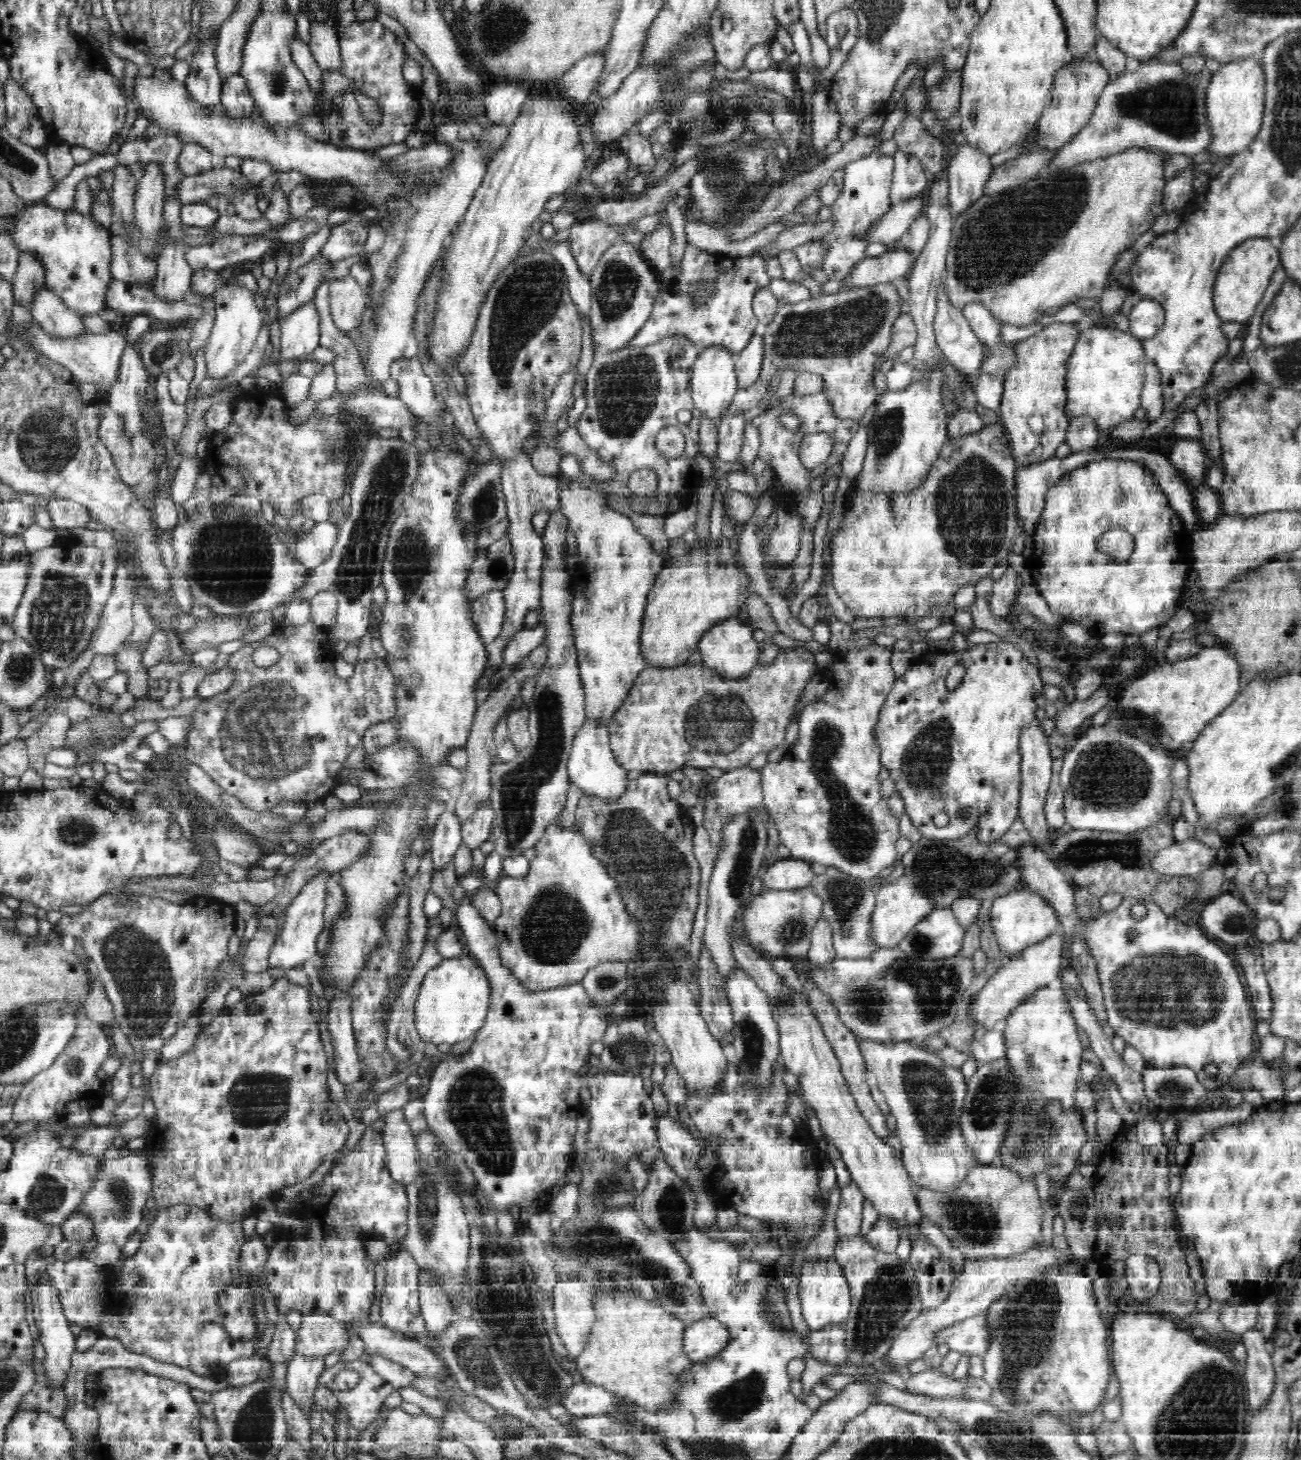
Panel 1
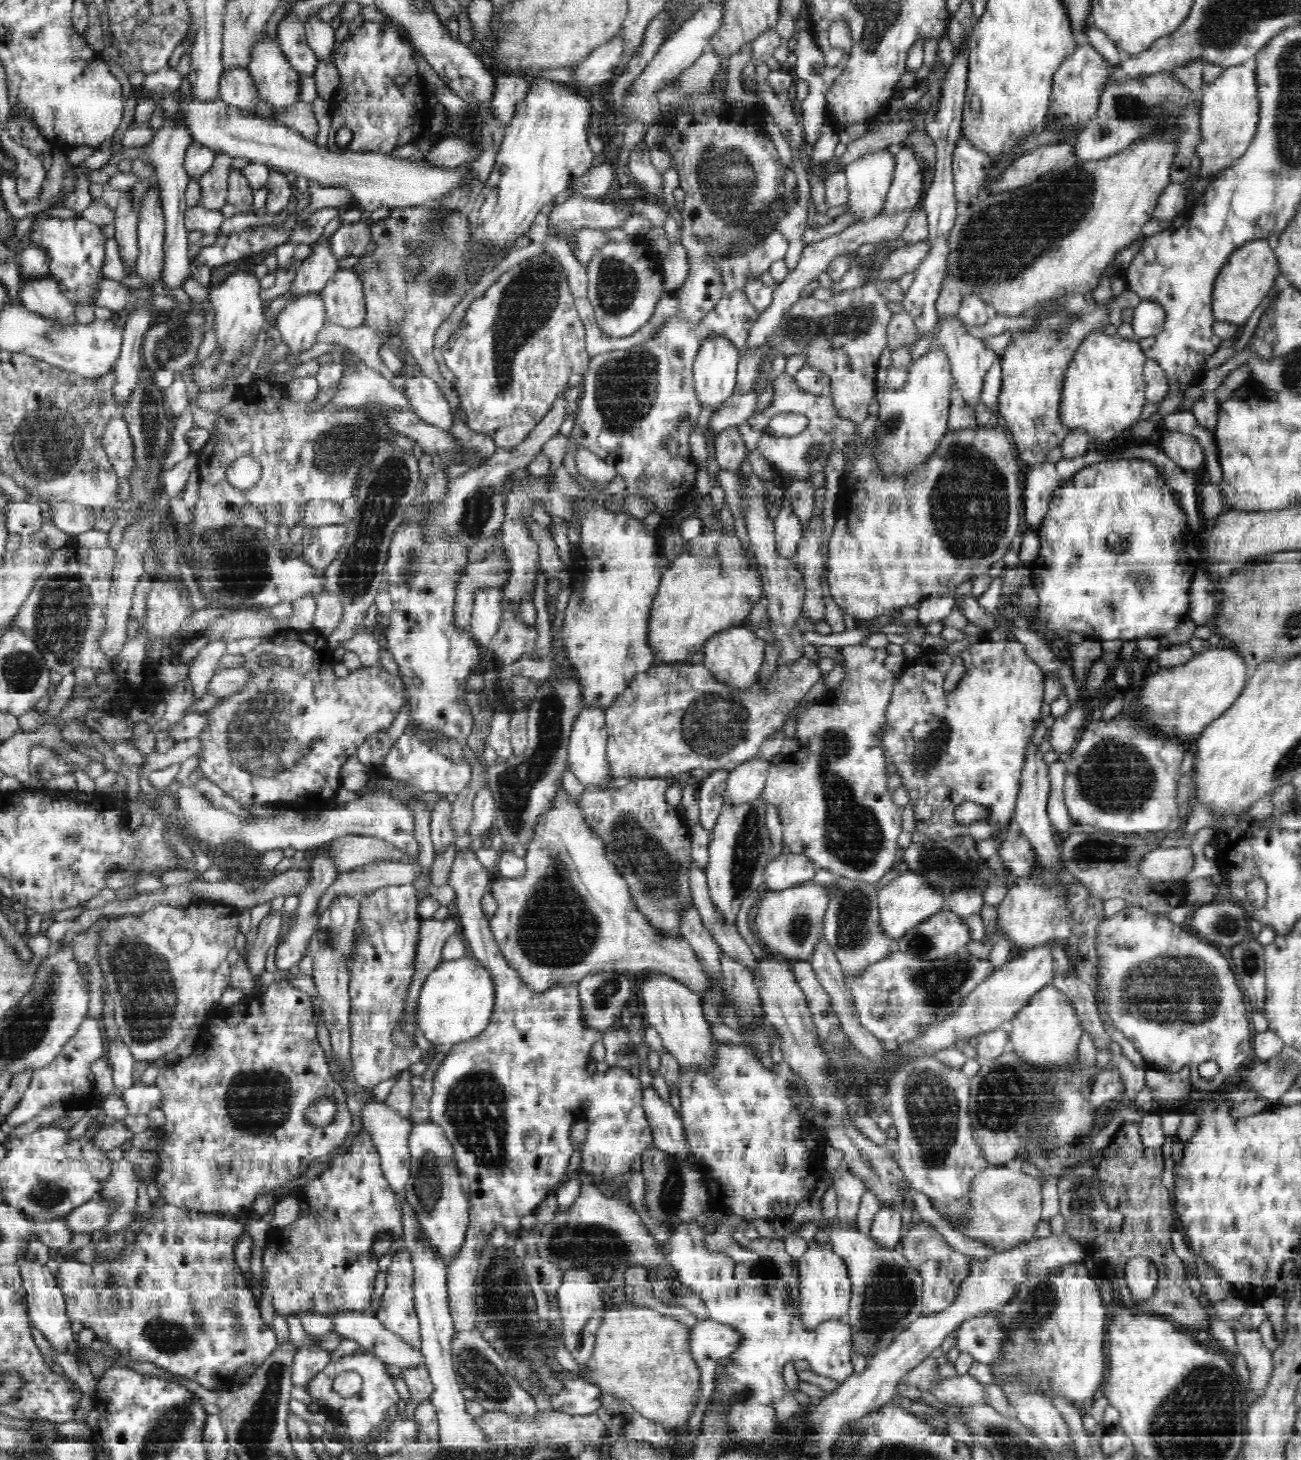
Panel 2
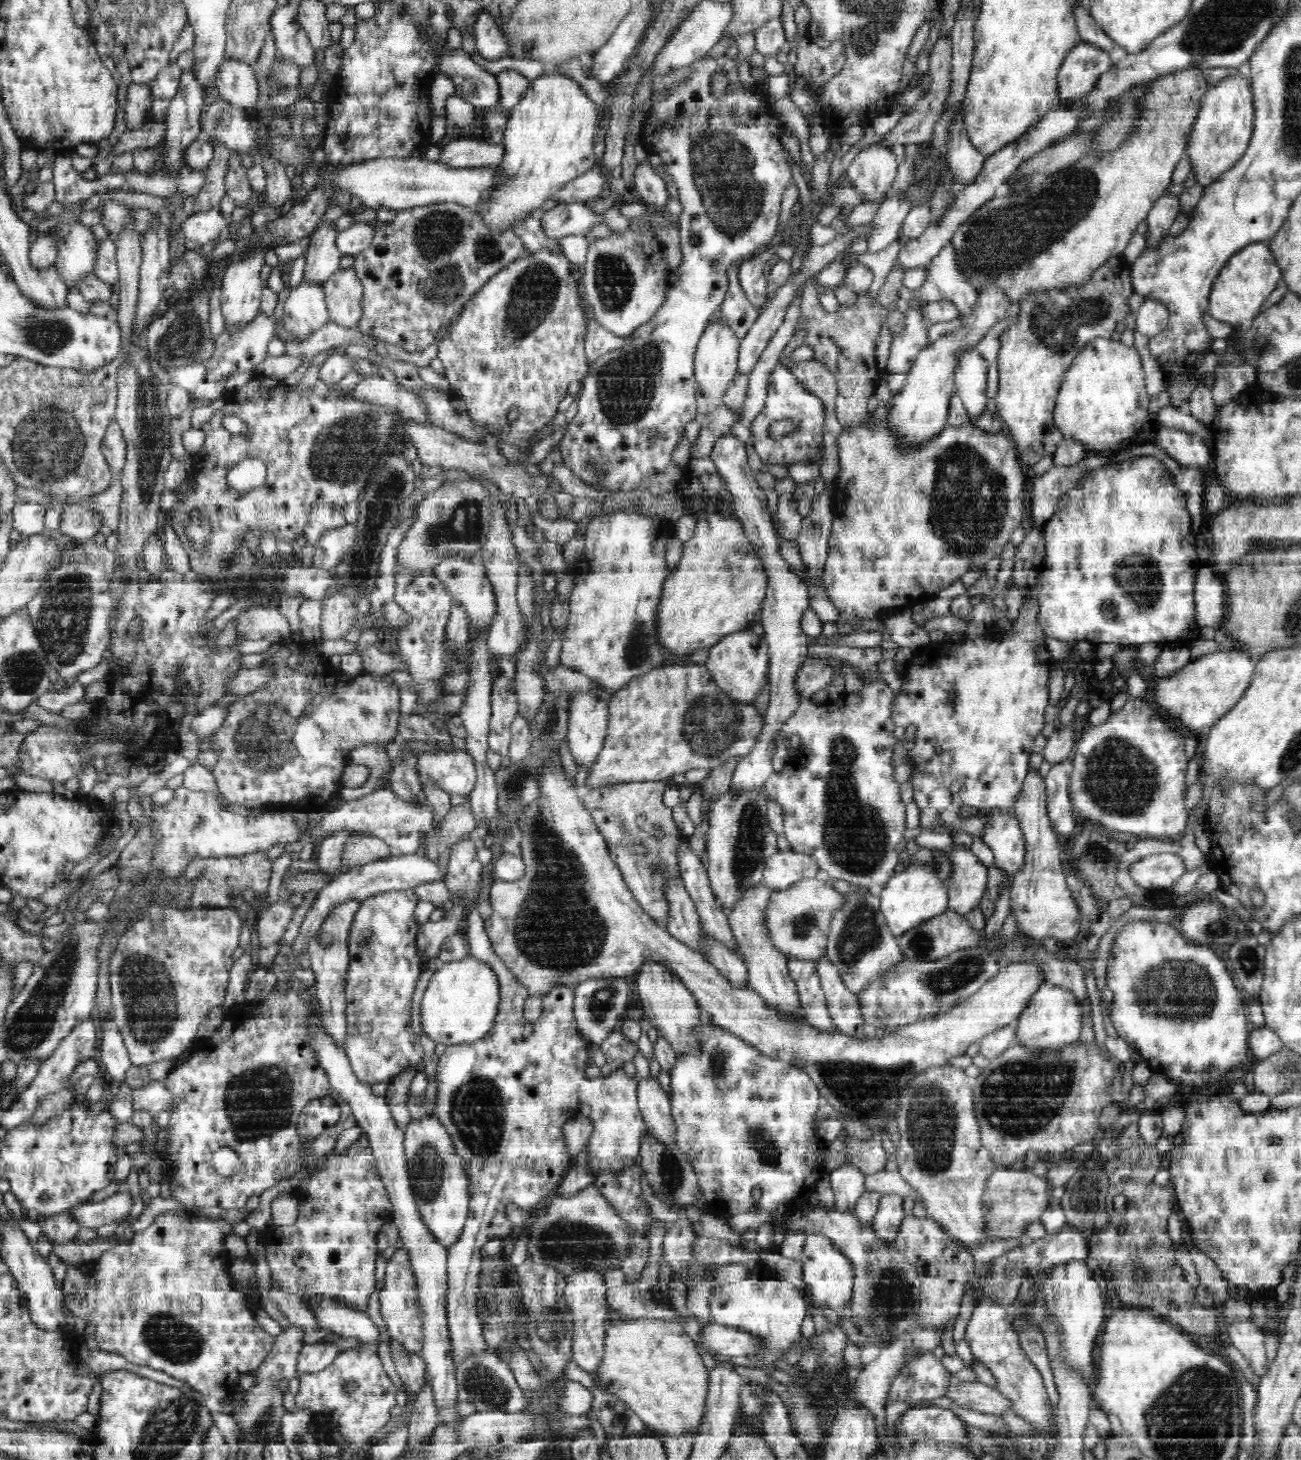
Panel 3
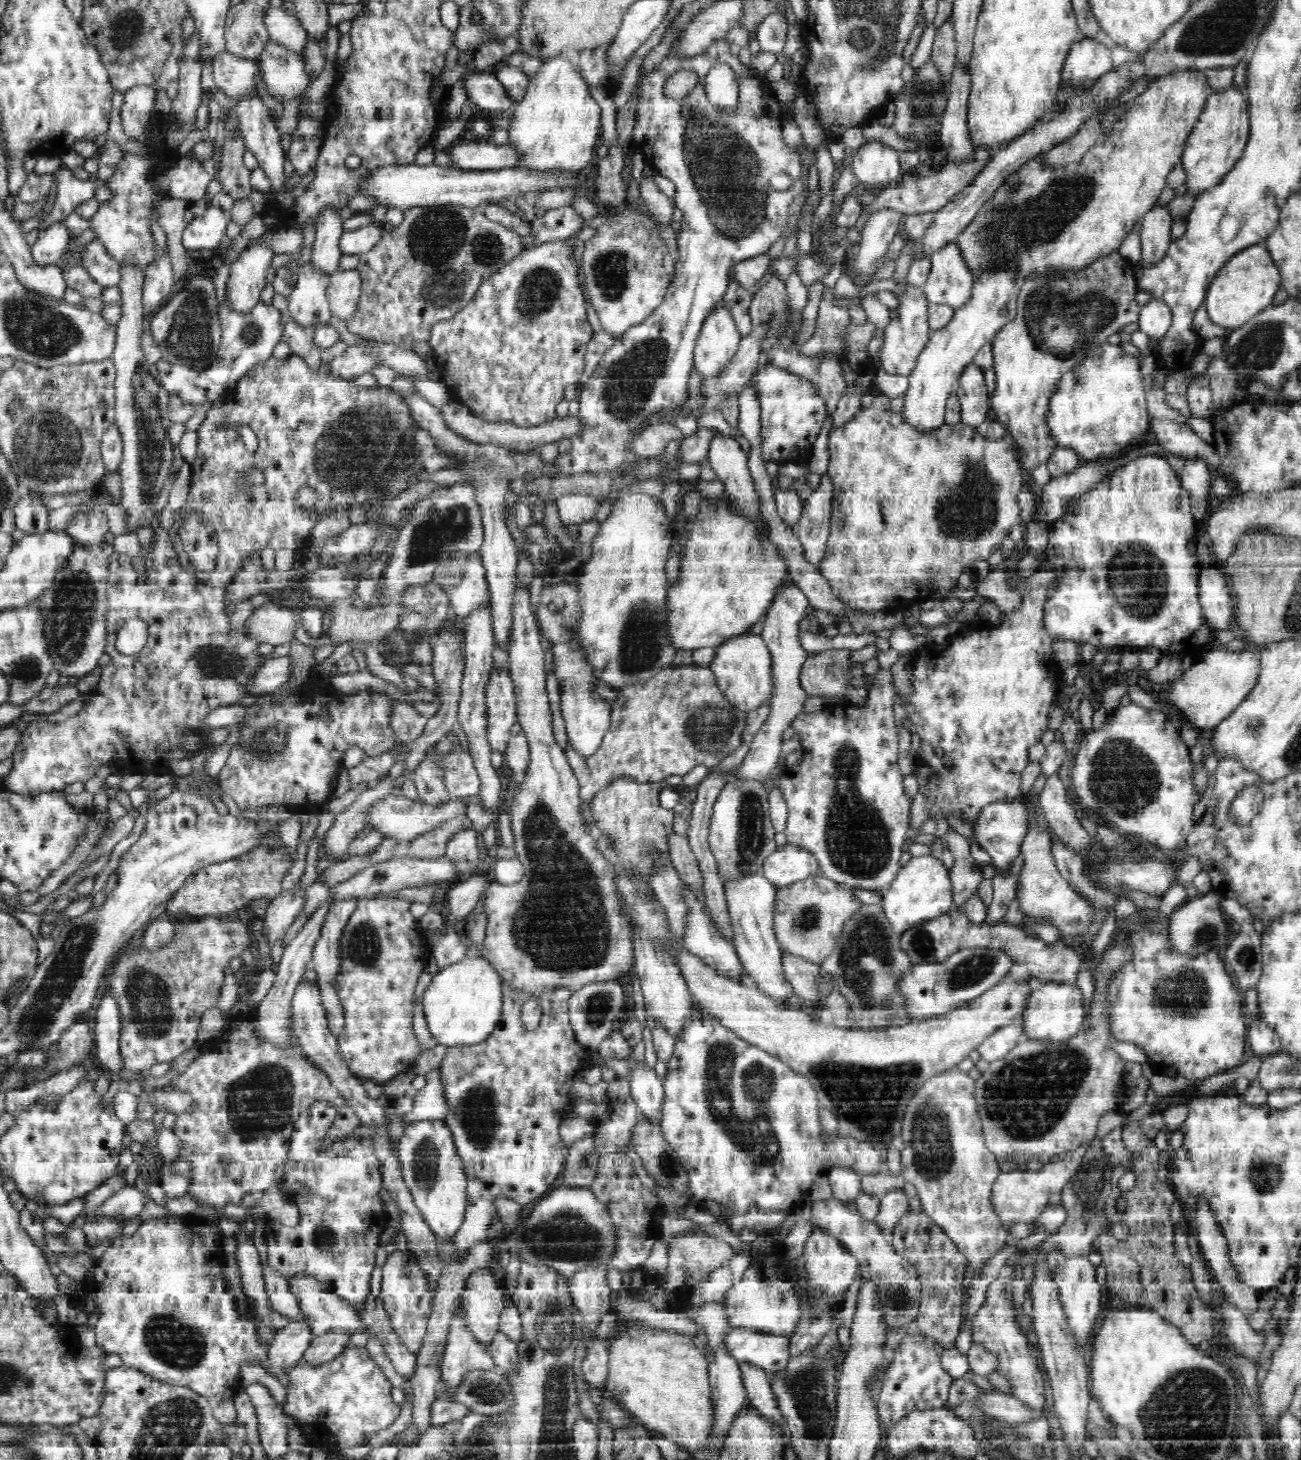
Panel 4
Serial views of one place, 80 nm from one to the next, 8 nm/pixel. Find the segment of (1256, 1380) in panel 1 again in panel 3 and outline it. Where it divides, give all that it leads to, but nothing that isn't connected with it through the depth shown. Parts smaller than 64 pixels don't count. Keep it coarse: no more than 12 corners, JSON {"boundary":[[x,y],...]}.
{"boundary":[[1244,1318],[1225,1335],[1260,1378],[1270,1366],[1263,1329]]}

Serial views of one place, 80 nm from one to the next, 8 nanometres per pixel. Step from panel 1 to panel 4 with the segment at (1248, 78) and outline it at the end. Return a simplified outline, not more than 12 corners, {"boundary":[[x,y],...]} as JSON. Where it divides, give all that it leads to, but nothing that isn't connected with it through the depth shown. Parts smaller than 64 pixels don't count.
{"boundary":[[1238,85],[1214,91],[1181,156],[1187,192],[1217,186],[1249,139]]}

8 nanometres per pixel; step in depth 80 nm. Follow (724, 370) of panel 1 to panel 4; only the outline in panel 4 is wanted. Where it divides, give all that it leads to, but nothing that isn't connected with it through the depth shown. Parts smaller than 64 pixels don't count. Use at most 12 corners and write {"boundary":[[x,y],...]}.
{"boundary":[[724,304],[695,346],[702,380],[718,380],[743,338]]}

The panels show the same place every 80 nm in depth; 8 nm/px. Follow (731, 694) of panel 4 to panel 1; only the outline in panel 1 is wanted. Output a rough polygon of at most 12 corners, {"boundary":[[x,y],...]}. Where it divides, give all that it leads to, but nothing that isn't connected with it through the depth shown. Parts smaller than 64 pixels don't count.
{"boundary":[[738,617],[710,626],[698,642],[703,666],[747,678],[760,644]]}

